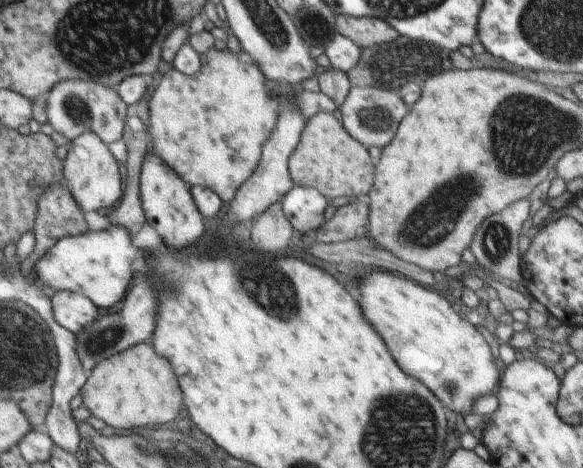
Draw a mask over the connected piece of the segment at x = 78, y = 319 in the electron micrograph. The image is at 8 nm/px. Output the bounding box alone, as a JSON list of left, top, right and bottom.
[50,290,98,334]

